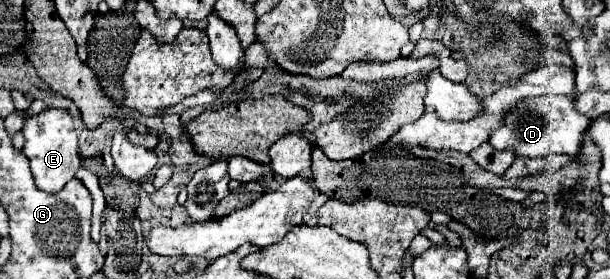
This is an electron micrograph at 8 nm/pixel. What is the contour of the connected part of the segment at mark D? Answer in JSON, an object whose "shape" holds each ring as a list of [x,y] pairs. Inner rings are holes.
{"shape":[[[551,96],[551,98],[531,98],[519,102],[515,110],[507,116],[507,124],[495,130],[489,142],[497,148],[513,148],[517,156],[547,156],[547,154],[571,154],[579,152],[581,134],[587,128],[587,116],[573,108],[571,96]]]}

